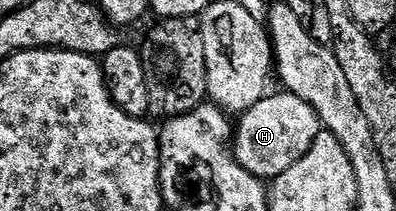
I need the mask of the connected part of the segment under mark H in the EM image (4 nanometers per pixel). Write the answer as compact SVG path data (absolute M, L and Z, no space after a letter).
M288 93L280 94L266 94L264 99L243 112L238 118L241 120L236 120L235 134L231 140L233 156L239 165L262 181L272 181L287 173L287 169L291 169L291 165L295 165L295 161L311 149L315 137L323 130L321 119L315 109L307 105L307 101Z

